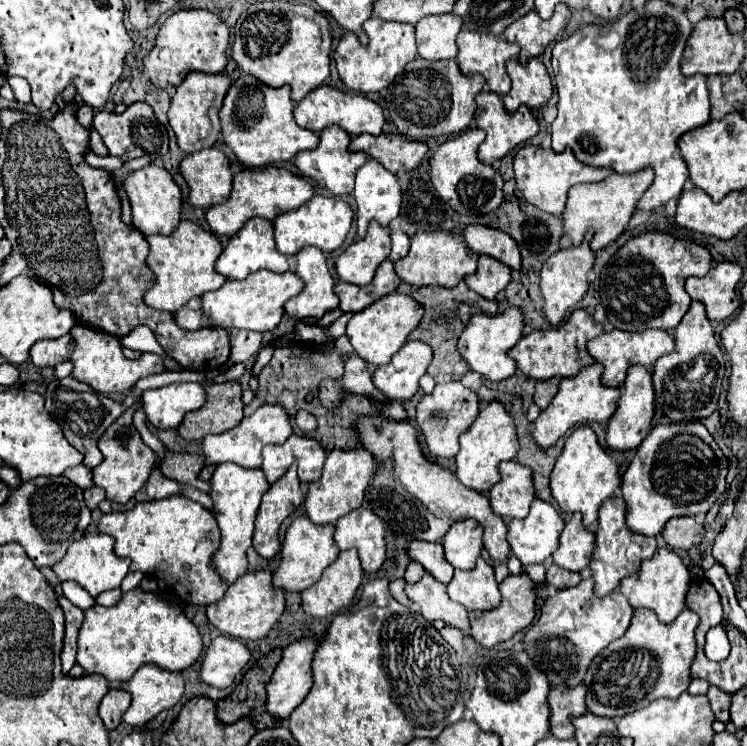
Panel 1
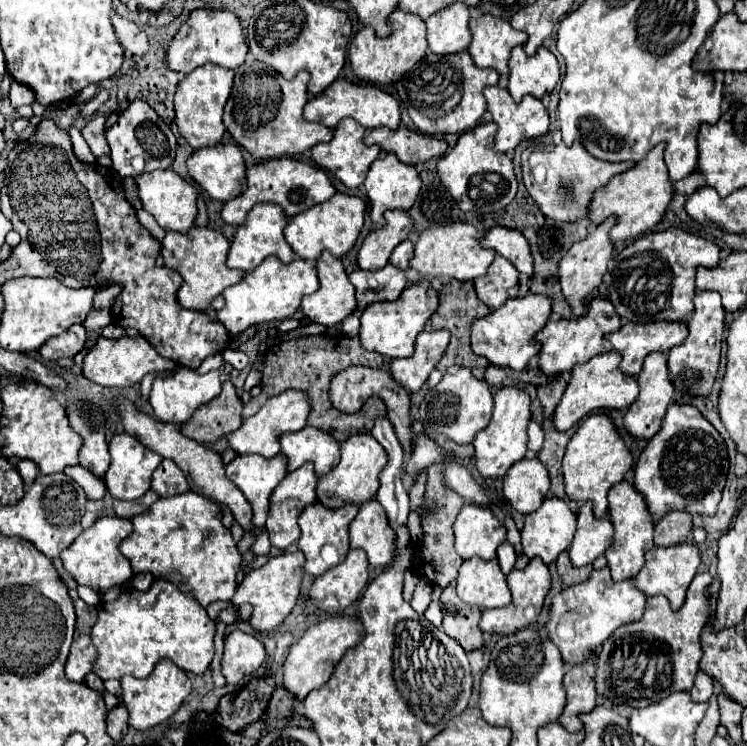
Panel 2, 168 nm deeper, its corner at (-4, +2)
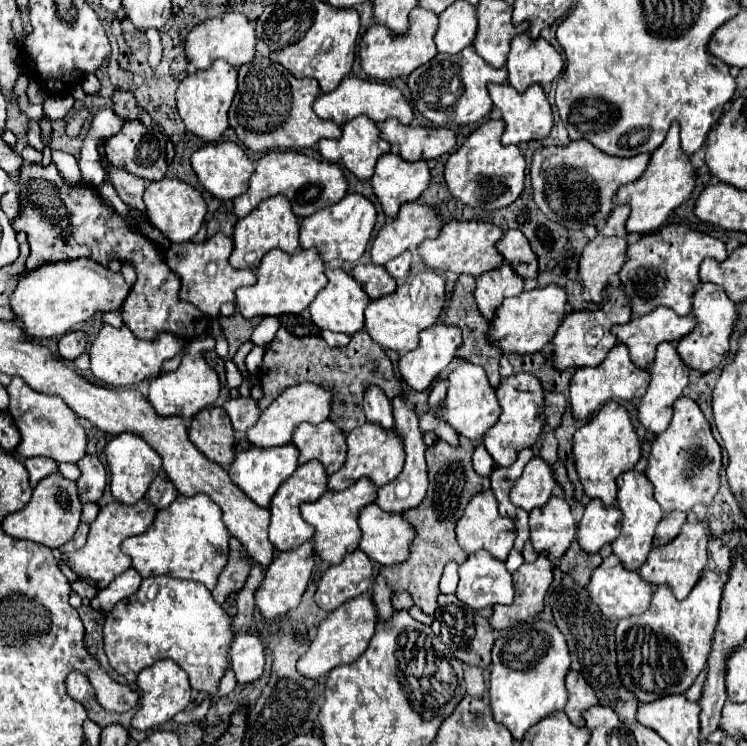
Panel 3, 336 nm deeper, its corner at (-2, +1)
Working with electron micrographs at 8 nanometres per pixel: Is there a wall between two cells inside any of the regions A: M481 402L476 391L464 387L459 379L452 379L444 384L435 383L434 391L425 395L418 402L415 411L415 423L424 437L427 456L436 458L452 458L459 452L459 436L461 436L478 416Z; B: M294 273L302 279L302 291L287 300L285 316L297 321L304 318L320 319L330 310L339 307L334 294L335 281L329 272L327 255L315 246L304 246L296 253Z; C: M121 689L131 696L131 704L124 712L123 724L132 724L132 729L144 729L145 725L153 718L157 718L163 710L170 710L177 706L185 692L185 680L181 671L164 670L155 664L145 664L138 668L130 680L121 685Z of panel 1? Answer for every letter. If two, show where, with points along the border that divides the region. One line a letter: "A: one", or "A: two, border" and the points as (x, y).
A: one
B: one
C: one

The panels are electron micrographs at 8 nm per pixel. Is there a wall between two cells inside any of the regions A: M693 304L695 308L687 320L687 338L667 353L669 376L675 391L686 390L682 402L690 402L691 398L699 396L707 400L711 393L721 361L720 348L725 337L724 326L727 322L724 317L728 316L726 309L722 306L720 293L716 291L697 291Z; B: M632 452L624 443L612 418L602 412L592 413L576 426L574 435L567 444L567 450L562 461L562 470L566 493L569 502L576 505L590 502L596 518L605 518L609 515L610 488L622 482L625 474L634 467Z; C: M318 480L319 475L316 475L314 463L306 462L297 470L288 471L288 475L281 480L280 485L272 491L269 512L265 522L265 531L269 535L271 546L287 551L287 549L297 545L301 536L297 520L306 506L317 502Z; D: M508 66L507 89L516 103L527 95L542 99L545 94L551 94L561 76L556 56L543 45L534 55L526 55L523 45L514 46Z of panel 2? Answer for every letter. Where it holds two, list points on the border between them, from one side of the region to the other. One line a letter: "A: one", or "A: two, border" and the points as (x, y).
A: one
B: one
C: one
D: one

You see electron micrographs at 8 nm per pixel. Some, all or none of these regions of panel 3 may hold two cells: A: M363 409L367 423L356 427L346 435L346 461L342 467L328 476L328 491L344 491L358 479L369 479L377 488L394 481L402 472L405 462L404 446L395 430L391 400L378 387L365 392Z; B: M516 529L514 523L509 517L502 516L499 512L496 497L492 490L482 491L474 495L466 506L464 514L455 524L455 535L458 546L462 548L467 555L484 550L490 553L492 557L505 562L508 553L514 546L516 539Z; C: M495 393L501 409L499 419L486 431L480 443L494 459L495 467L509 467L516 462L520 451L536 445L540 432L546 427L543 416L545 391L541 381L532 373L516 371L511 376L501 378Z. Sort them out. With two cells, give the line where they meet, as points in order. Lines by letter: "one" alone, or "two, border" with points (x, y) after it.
A: two, border (367, 422), (374, 422), (386, 430), (394, 430)
B: one
C: one

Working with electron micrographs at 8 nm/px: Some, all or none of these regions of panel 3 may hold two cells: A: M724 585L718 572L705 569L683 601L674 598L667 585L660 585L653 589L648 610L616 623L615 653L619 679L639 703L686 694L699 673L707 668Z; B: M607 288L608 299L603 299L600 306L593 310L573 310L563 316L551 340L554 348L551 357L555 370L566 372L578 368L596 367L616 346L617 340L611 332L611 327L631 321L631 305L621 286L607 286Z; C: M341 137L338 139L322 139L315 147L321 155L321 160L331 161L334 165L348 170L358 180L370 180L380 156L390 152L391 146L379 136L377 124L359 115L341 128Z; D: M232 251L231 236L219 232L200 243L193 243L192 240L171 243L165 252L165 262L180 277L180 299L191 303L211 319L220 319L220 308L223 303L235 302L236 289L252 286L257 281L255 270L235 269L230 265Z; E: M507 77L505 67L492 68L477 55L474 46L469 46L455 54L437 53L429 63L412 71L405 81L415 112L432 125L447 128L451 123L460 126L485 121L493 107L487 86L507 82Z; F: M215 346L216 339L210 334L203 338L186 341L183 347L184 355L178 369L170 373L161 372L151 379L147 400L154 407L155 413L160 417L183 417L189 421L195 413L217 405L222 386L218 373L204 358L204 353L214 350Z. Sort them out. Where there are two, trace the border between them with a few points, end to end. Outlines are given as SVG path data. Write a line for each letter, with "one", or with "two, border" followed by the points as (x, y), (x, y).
A: one
B: one
C: one
D: one
E: one
F: one

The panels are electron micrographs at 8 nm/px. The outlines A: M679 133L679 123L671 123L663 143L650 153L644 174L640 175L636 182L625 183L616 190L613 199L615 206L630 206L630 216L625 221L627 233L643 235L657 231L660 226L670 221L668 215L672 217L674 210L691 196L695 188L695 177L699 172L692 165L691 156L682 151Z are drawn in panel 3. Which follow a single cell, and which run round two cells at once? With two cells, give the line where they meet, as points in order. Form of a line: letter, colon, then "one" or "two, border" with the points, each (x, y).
A: one

